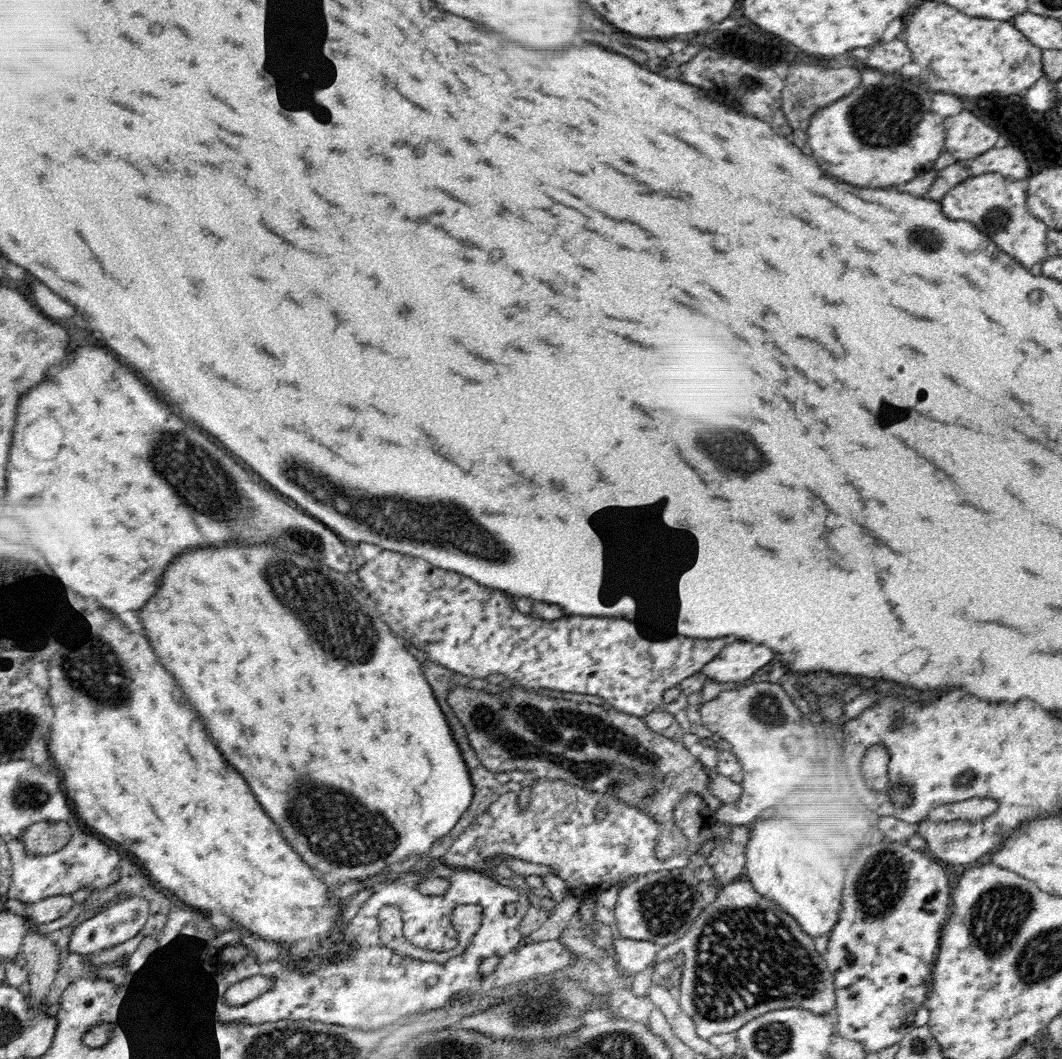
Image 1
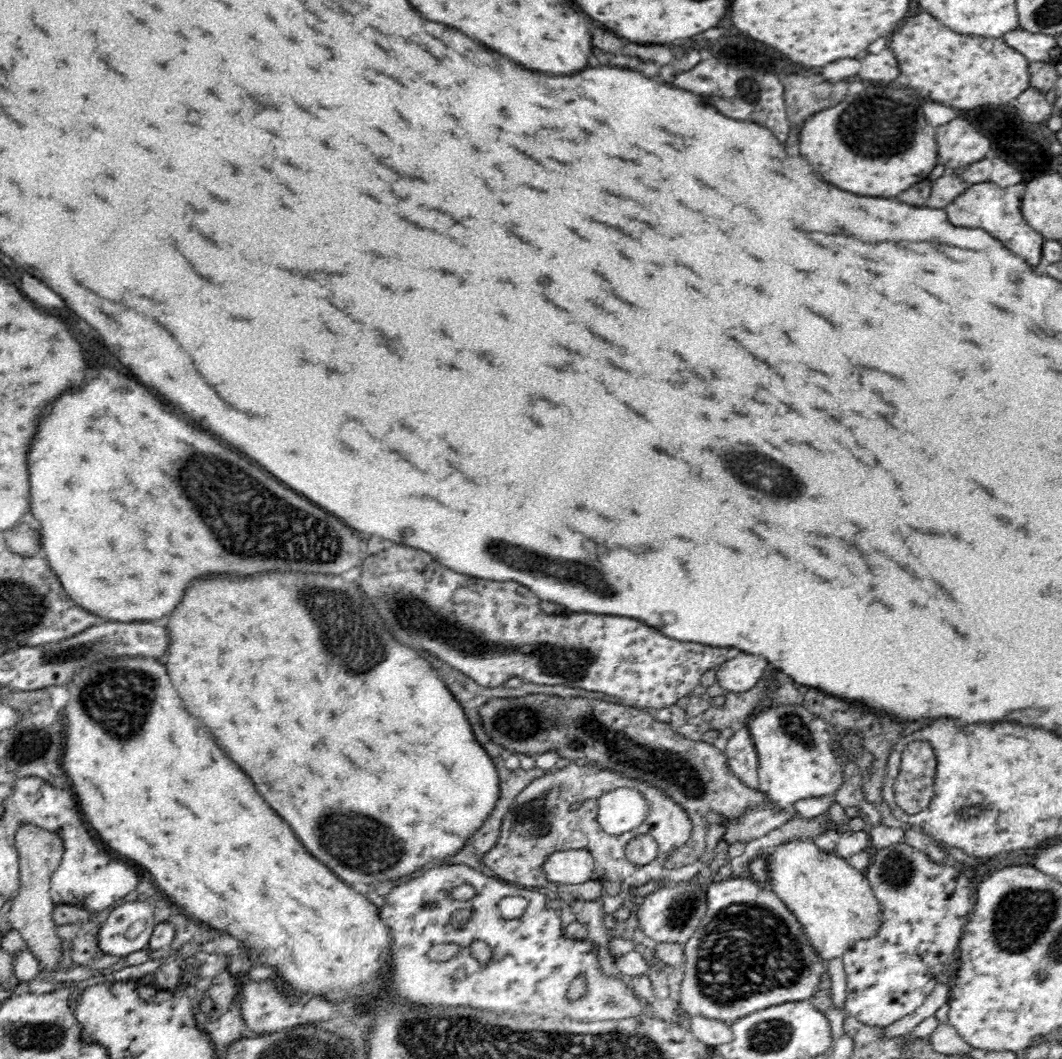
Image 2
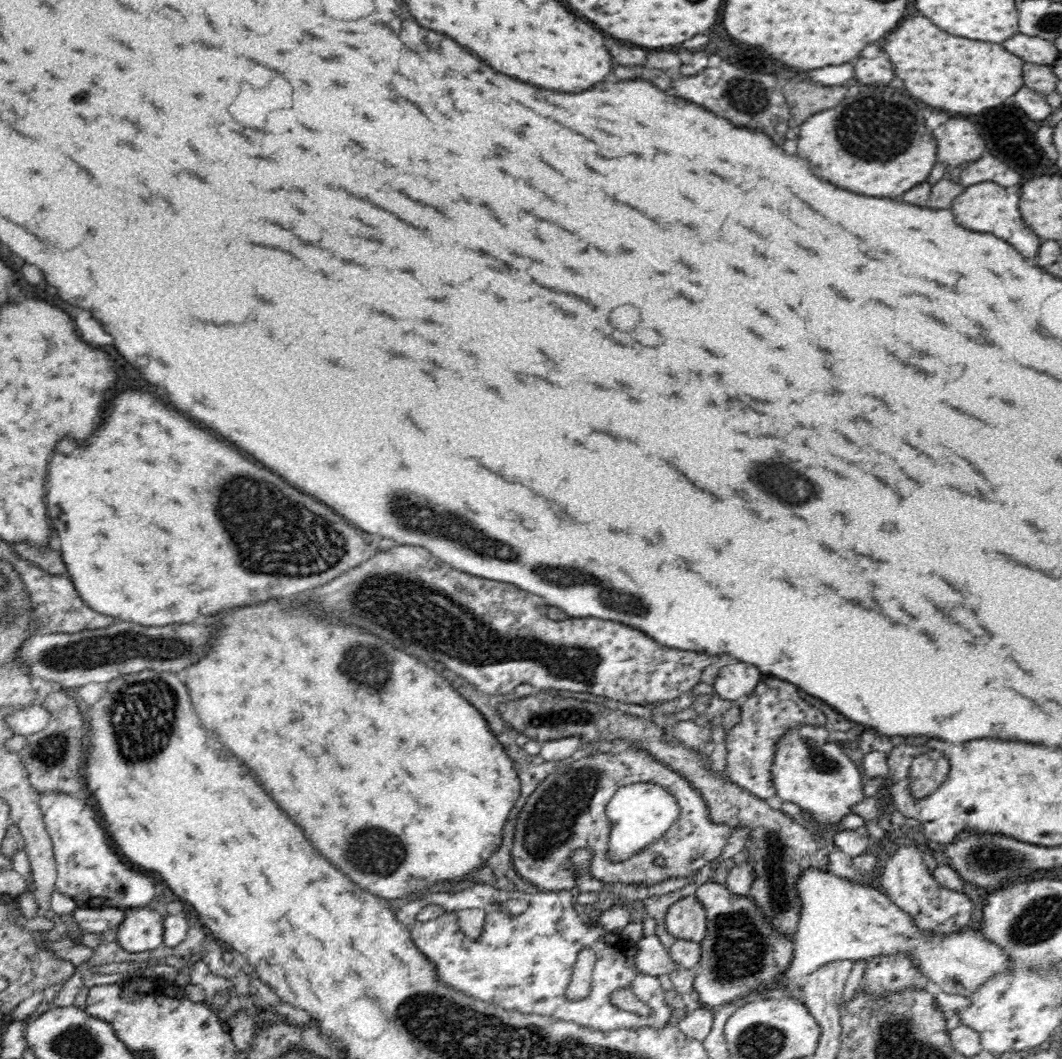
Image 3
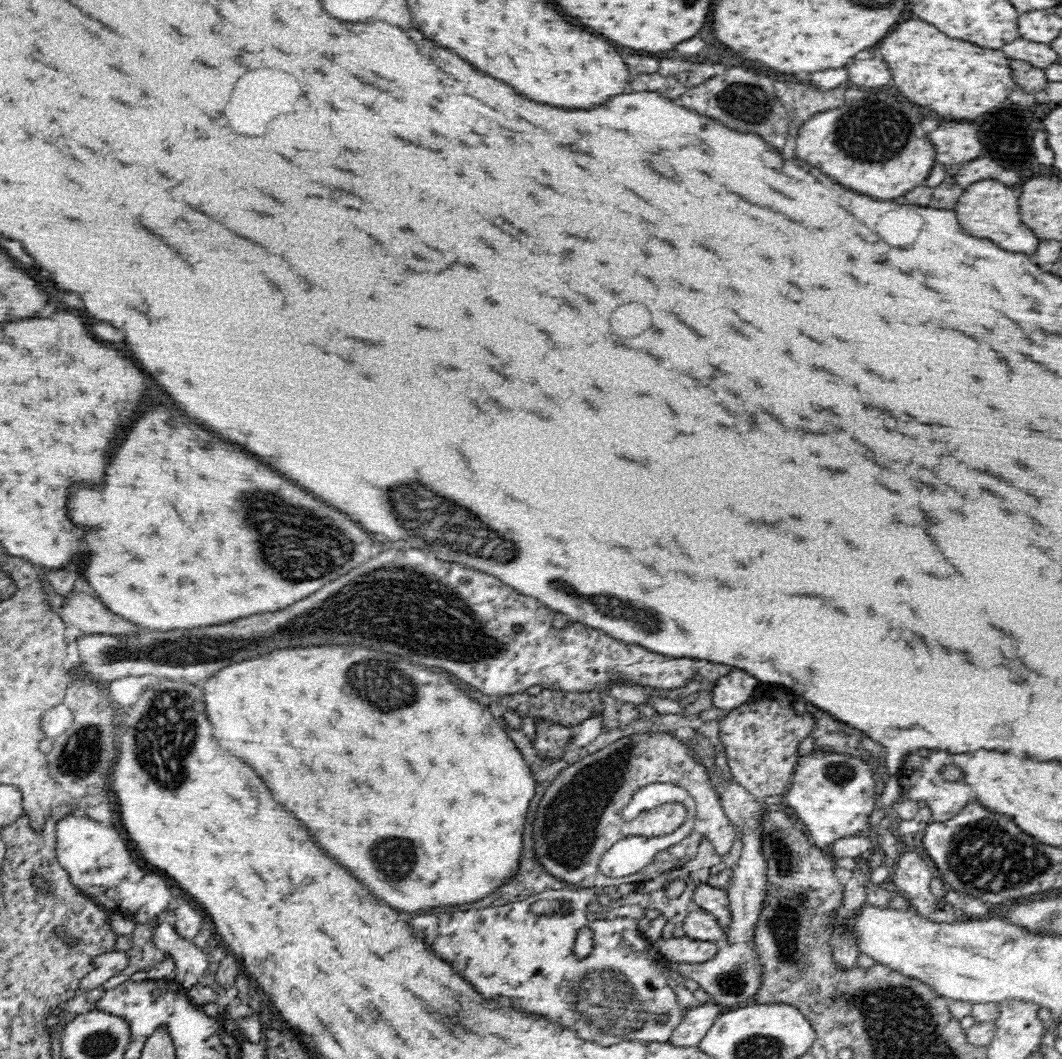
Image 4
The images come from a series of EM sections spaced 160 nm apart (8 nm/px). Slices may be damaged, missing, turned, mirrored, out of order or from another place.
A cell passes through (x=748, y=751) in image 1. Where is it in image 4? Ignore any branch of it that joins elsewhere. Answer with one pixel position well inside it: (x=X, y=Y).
(x=832, y=798)

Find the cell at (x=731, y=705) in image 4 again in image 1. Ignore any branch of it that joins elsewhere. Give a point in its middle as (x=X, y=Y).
(x=737, y=662)

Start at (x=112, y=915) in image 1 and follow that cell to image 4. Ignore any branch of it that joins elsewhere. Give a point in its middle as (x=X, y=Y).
(x=191, y=962)

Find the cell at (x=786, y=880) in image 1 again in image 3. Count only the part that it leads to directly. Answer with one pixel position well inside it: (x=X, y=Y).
(x=839, y=919)

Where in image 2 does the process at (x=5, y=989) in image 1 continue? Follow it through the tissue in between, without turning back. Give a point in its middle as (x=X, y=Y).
(x=38, y=1031)

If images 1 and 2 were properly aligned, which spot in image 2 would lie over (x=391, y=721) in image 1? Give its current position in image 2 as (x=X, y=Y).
(x=392, y=716)

